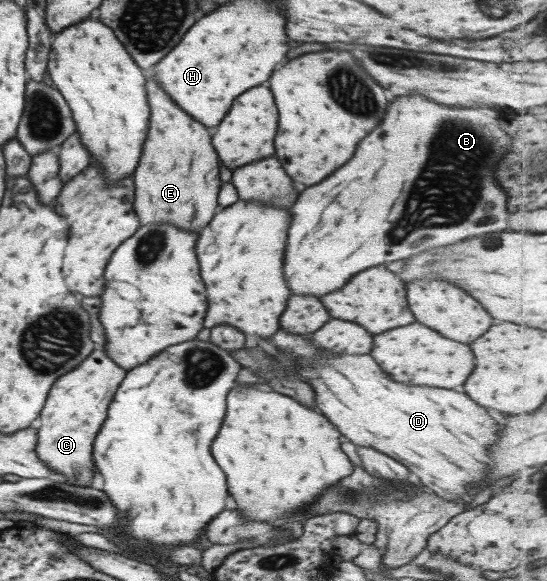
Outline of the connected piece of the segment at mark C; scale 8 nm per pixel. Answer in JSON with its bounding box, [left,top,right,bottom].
[35,344,126,487]

